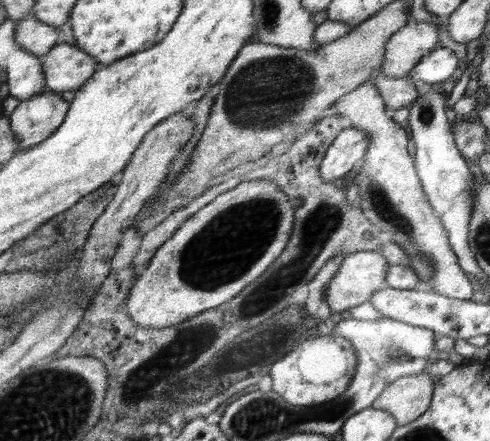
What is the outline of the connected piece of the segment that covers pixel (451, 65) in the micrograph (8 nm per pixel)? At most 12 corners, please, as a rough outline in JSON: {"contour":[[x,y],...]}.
{"contour":[[440,47],[420,58],[412,69],[423,82],[447,80],[459,58]]}

